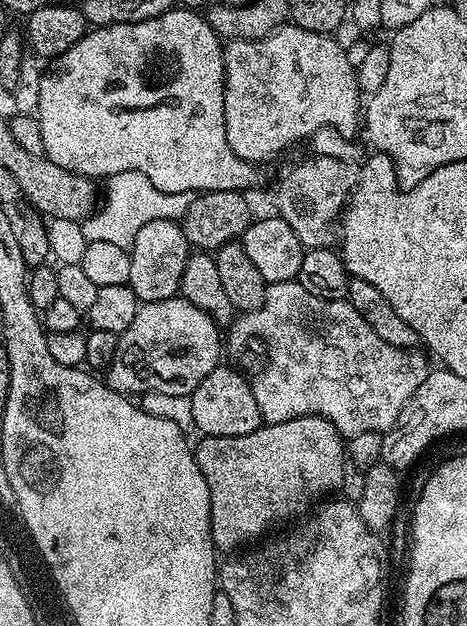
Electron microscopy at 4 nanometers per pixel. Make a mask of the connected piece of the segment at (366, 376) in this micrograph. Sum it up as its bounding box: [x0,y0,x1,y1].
[229,279,429,439]

